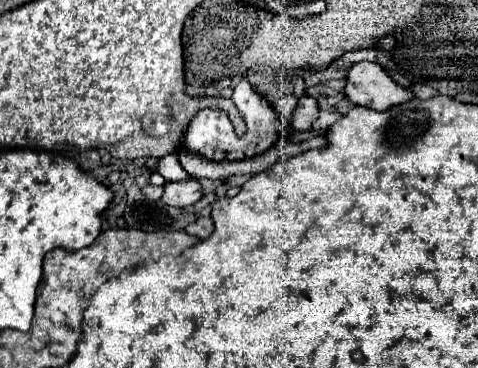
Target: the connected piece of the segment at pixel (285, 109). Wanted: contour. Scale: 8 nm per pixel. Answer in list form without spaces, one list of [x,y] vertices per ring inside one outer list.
[[[283,94],[283,96],[279,96],[275,102],[273,102],[273,106],[279,110],[279,116],[281,116],[281,120],[289,126],[289,122],[291,122],[291,114],[293,114],[293,110],[295,110],[295,104],[297,104],[297,98],[293,96],[293,94]]]

